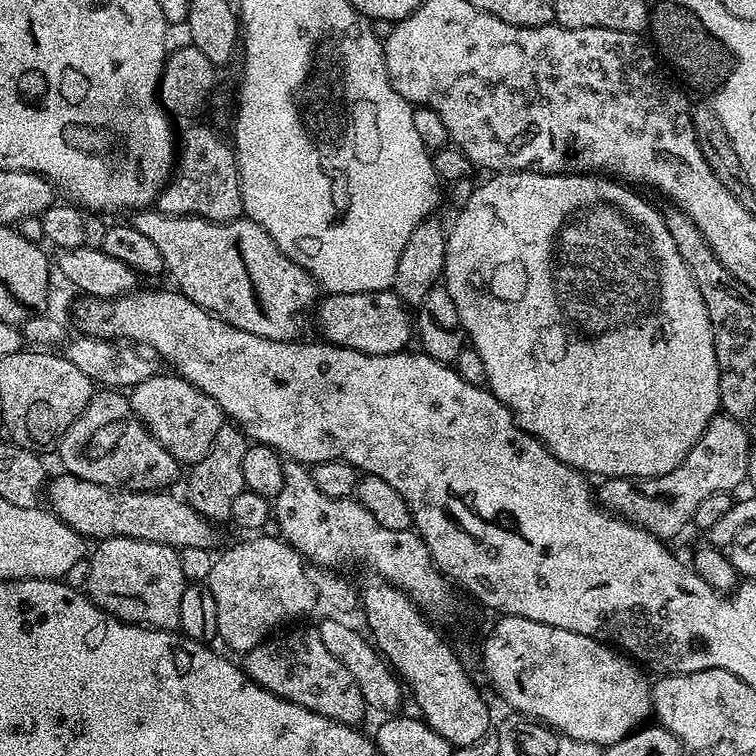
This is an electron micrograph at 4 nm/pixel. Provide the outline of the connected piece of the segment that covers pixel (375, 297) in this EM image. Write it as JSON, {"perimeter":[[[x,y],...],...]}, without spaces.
{"perimeter":[[[394,290],[359,292],[358,294],[325,295],[319,301],[320,332],[329,344],[358,350],[362,354],[394,354],[403,352],[414,340],[414,316],[409,305]]]}

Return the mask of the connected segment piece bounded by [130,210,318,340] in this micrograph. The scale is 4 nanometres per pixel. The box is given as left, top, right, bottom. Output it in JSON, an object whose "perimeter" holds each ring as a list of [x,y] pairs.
{"perimeter":[[[159,210],[133,211],[130,223],[158,246],[175,291],[246,334],[271,340],[303,337],[304,315],[317,303],[318,285],[298,262],[278,250],[262,226],[247,218],[219,224],[200,216],[165,216]]]}

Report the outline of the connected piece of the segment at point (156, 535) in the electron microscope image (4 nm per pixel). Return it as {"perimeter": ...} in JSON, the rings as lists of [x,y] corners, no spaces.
{"perimeter":[[[59,474],[51,477],[46,488],[46,504],[50,511],[62,522],[70,526],[79,536],[92,542],[99,542],[106,538],[121,536],[122,538],[138,538],[146,542],[158,542],[162,546],[174,549],[202,546],[209,550],[215,549],[217,525],[198,512],[187,499],[171,496],[171,491],[157,490],[155,492],[131,492],[125,488],[107,488],[94,482],[86,482],[77,476]]]}

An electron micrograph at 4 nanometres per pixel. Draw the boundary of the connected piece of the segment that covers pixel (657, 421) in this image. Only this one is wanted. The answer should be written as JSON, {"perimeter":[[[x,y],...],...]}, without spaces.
{"perimeter":[[[529,170],[529,171],[527,171],[527,172],[501,172],[501,173],[499,173],[499,174],[492,174],[492,175],[489,175],[489,176],[488,176],[488,177],[487,177],[487,178],[488,178],[488,179],[489,179],[489,180],[488,180],[488,181],[486,181],[486,182],[485,182],[485,184],[479,184],[479,183],[477,183],[477,184],[476,184],[476,185],[475,185],[475,187],[473,187],[473,189],[472,189],[472,193],[471,193],[471,194],[470,194],[470,202],[466,202],[466,206],[465,206],[465,207],[464,207],[464,208],[461,208],[461,209],[459,209],[459,211],[457,211],[457,212],[456,212],[456,213],[455,213],[455,215],[456,215],[456,221],[454,221],[454,222],[453,222],[453,224],[452,224],[452,228],[451,228],[451,224],[450,224],[450,227],[449,227],[449,228],[448,228],[448,229],[447,229],[447,234],[448,234],[448,245],[447,245],[447,246],[446,246],[446,254],[445,254],[445,255],[444,255],[444,275],[443,275],[443,277],[442,277],[442,286],[443,286],[443,288],[445,288],[445,289],[446,289],[446,290],[447,290],[447,292],[448,292],[448,293],[449,293],[449,294],[450,294],[450,298],[454,298],[454,306],[458,306],[458,318],[459,318],[459,319],[460,319],[460,327],[461,327],[461,329],[463,329],[463,331],[464,331],[464,332],[465,332],[465,333],[466,333],[466,340],[467,340],[467,343],[468,343],[468,344],[469,344],[469,345],[470,345],[470,346],[471,346],[471,348],[473,348],[473,349],[474,349],[474,351],[475,351],[475,352],[476,352],[476,353],[477,353],[477,354],[478,354],[478,358],[482,358],[482,363],[483,363],[483,364],[485,364],[485,365],[486,365],[486,378],[487,378],[487,379],[488,379],[488,383],[487,383],[487,385],[486,385],[486,387],[487,387],[487,389],[488,389],[488,391],[490,391],[490,392],[493,392],[493,394],[494,394],[494,395],[495,395],[495,396],[497,396],[497,397],[498,397],[498,398],[499,398],[499,400],[501,400],[501,401],[502,401],[502,402],[503,402],[503,404],[505,404],[505,406],[506,406],[506,407],[508,407],[508,408],[509,408],[509,409],[510,409],[510,410],[511,410],[511,411],[512,411],[512,417],[513,417],[513,418],[514,418],[514,419],[515,419],[515,420],[516,420],[516,424],[517,424],[517,425],[518,425],[518,426],[522,426],[522,430],[526,430],[526,431],[527,431],[527,432],[529,432],[529,433],[530,433],[530,434],[531,434],[531,436],[536,436],[536,437],[537,437],[537,438],[539,438],[539,440],[540,440],[540,441],[541,441],[541,442],[543,442],[543,443],[544,443],[544,445],[545,445],[545,446],[546,446],[546,447],[547,447],[547,448],[548,448],[548,452],[549,452],[549,453],[550,453],[550,454],[554,454],[554,458],[558,458],[558,459],[559,459],[559,460],[561,460],[561,461],[562,461],[562,462],[566,462],[566,463],[567,463],[567,464],[569,464],[569,466],[571,466],[571,468],[576,468],[576,469],[577,469],[577,470],[579,470],[579,472],[583,472],[583,473],[585,473],[585,474],[587,474],[587,475],[588,475],[588,476],[589,476],[589,477],[592,477],[592,478],[611,478],[611,477],[613,477],[613,476],[621,476],[621,477],[622,477],[622,478],[626,478],[626,479],[627,479],[627,480],[641,480],[641,479],[642,479],[642,478],[654,478],[654,477],[655,477],[655,476],[661,476],[661,475],[662,475],[662,474],[670,474],[670,470],[674,470],[674,466],[678,466],[678,465],[679,465],[679,464],[681,464],[681,463],[682,463],[682,462],[683,462],[683,460],[684,460],[684,459],[685,459],[685,458],[686,458],[686,454],[690,454],[690,450],[691,450],[691,449],[692,449],[692,448],[693,448],[693,446],[695,446],[695,444],[696,444],[696,443],[697,443],[697,442],[698,442],[698,438],[702,438],[702,434],[703,434],[703,433],[704,433],[704,431],[705,431],[705,430],[706,430],[706,426],[707,426],[707,425],[708,425],[708,424],[709,424],[709,422],[710,422],[710,421],[712,421],[712,419],[714,419],[714,418],[715,418],[715,416],[716,416],[716,415],[718,415],[718,413],[719,413],[719,412],[720,412],[720,411],[721,411],[721,407],[720,407],[720,379],[719,379],[719,378],[718,378],[718,362],[717,362],[717,361],[716,361],[716,355],[715,355],[715,354],[714,354],[714,334],[713,334],[713,333],[712,333],[712,327],[711,327],[711,326],[710,326],[710,314],[706,314],[706,302],[702,302],[702,294],[698,294],[698,286],[697,286],[697,285],[696,285],[696,283],[695,283],[695,282],[694,282],[694,278],[693,278],[693,277],[692,277],[692,275],[691,275],[691,274],[690,274],[690,270],[689,270],[689,269],[688,269],[688,267],[687,267],[687,266],[686,266],[686,262],[684,262],[684,261],[683,261],[683,260],[682,260],[682,254],[678,254],[678,246],[674,246],[674,238],[673,238],[673,237],[672,237],[672,236],[671,236],[671,234],[670,234],[670,230],[666,230],[666,222],[665,222],[665,221],[664,221],[664,214],[663,214],[663,211],[661,211],[661,209],[660,209],[660,208],[659,208],[659,207],[658,207],[658,208],[657,208],[657,209],[656,209],[656,208],[655,208],[655,206],[654,206],[654,205],[652,205],[652,204],[647,204],[647,202],[646,202],[646,201],[644,201],[644,200],[643,200],[643,198],[642,198],[642,197],[640,197],[640,196],[639,196],[639,194],[638,194],[638,193],[636,193],[636,192],[639,192],[639,191],[636,191],[636,190],[633,190],[633,189],[632,189],[632,188],[631,188],[631,187],[629,187],[629,185],[628,185],[628,184],[627,184],[627,183],[624,183],[624,182],[621,182],[621,181],[619,181],[619,180],[617,180],[617,179],[615,179],[615,178],[609,178],[609,177],[607,177],[607,176],[605,176],[605,175],[603,175],[603,174],[581,174],[581,173],[579,173],[579,172],[533,172],[533,171],[531,171],[531,170]]]}

